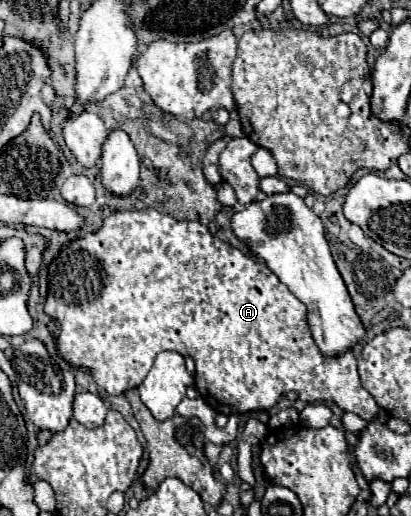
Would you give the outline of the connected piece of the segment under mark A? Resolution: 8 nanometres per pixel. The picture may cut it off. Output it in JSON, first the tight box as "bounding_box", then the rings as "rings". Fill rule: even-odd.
{"bounding_box":[44,208,384,422],"rings":[[[154,208],[116,210],[104,218],[98,232],[66,242],[48,266],[48,272],[50,288],[44,312],[60,324],[58,352],[72,366],[90,370],[94,382],[110,396],[138,388],[152,368],[154,358],[164,350],[172,350],[194,360],[194,380],[200,398],[224,416],[270,410],[280,396],[290,390],[298,392],[306,404],[332,400],[344,412],[352,412],[366,422],[372,422],[384,412],[362,388],[354,352],[344,350],[336,356],[322,354],[310,334],[306,306],[262,260],[254,260],[212,236],[200,222],[176,220]],[[104,258],[110,258],[110,270]],[[74,268],[80,270],[80,274],[72,282],[70,272],[76,272]]]}

